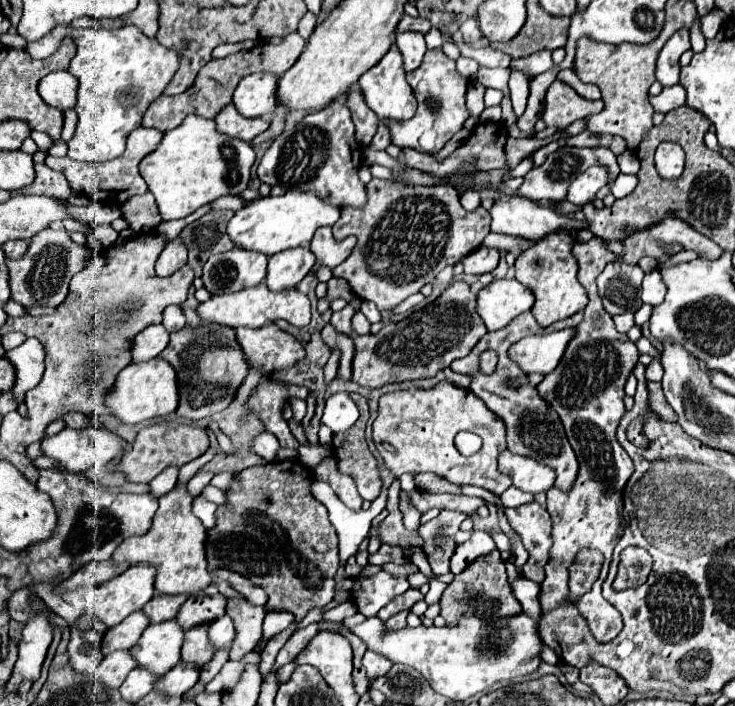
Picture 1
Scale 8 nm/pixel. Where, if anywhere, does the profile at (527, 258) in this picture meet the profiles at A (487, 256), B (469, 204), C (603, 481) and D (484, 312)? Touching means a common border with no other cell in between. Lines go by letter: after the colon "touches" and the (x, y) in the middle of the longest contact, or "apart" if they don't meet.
A: apart
B: apart
C: touches (577, 275)
D: touches (528, 288)

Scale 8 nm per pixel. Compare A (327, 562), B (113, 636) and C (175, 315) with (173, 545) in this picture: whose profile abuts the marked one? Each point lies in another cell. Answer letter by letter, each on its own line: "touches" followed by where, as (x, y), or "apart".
A: touches (205, 553)
B: apart
C: apart

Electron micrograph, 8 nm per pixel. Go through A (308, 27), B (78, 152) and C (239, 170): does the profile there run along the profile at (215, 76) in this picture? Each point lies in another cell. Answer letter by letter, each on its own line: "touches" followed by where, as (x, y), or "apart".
A: touches (301, 36)
B: touches (148, 107)
C: touches (188, 115)

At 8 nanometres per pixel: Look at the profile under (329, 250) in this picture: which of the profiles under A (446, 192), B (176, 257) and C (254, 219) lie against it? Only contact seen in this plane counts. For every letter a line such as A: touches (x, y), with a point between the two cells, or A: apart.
A: touches (343, 241)
B: apart
C: touches (315, 232)

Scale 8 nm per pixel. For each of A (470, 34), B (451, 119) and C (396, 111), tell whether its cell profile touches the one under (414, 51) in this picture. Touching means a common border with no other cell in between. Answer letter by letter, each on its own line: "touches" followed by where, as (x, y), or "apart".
A: apart
B: touches (420, 63)
C: touches (401, 55)

